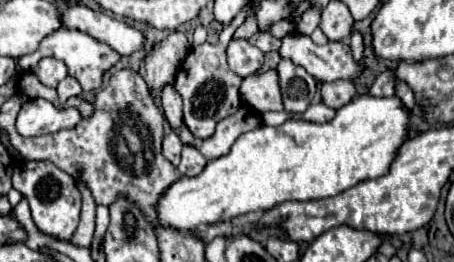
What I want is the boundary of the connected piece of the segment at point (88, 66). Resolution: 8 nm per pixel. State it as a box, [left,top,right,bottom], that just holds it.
[18,29,122,93]

